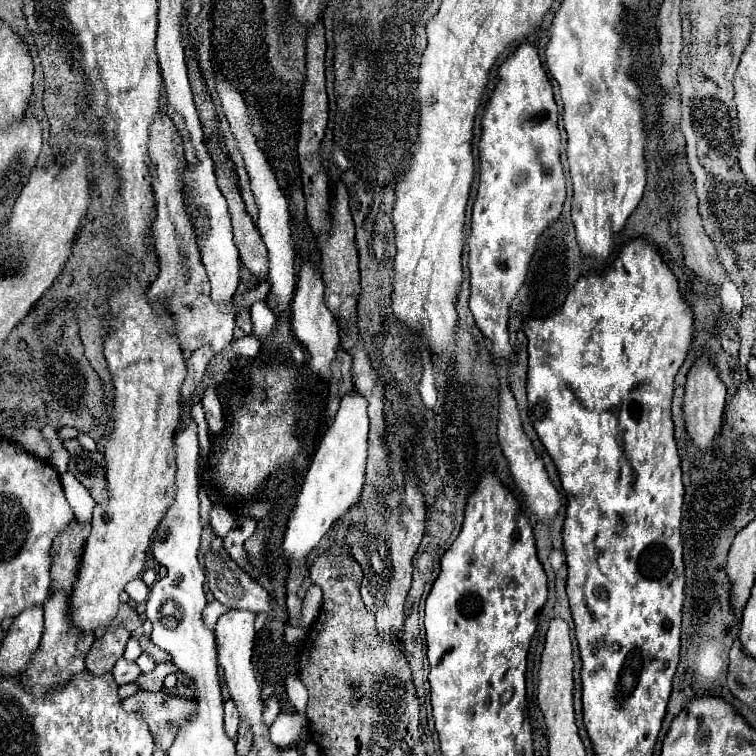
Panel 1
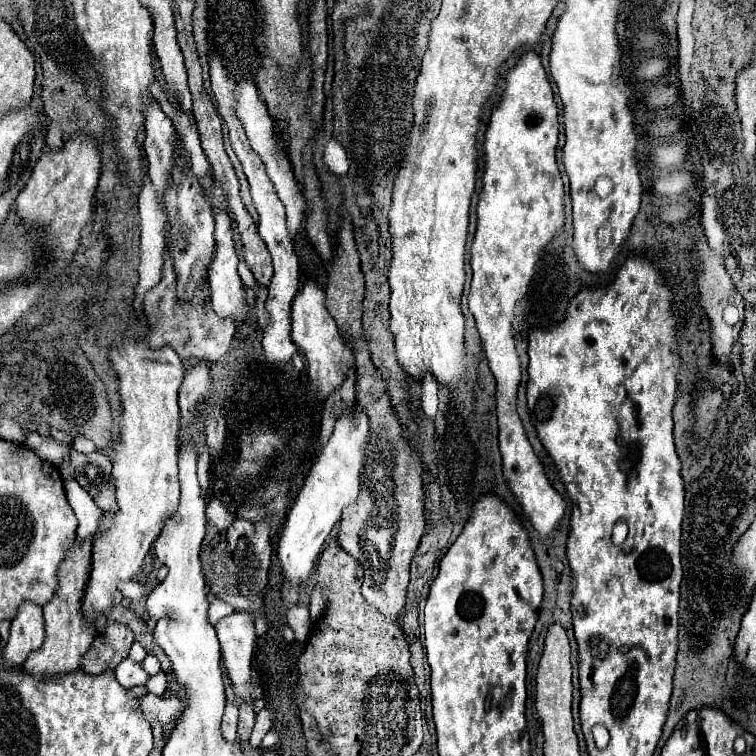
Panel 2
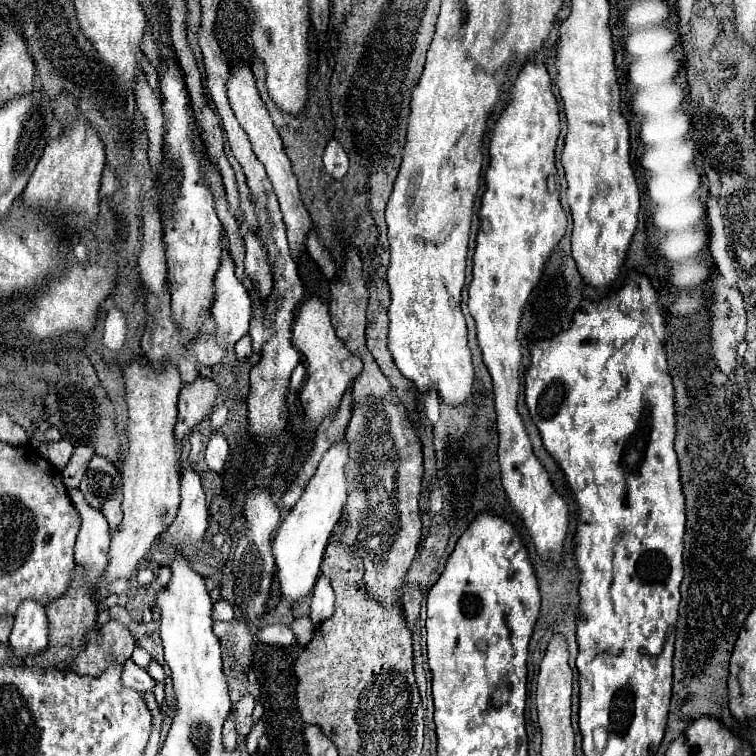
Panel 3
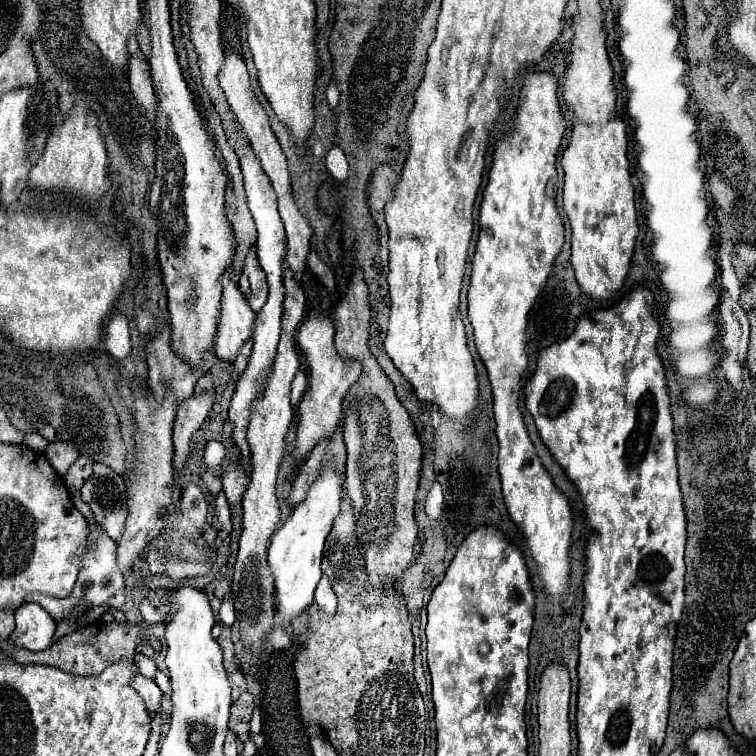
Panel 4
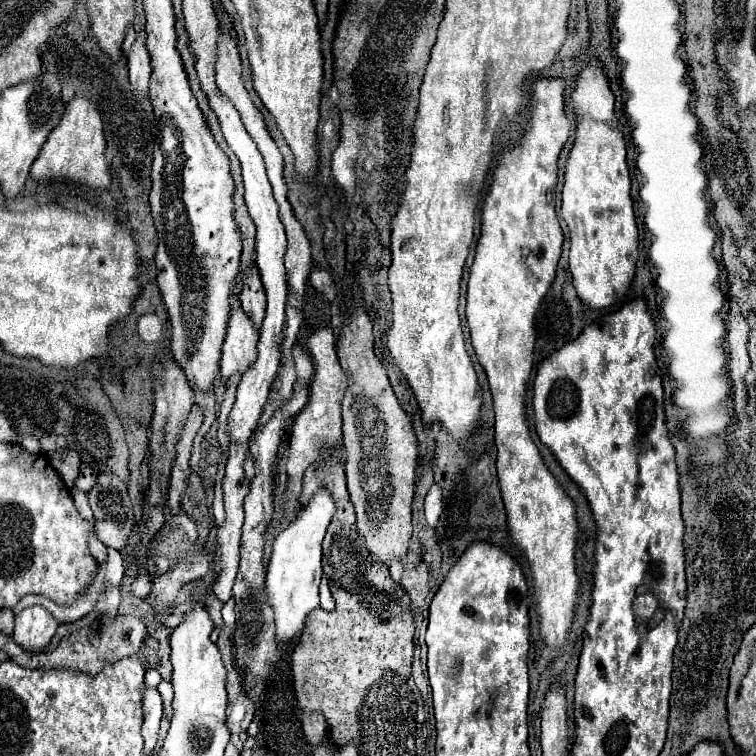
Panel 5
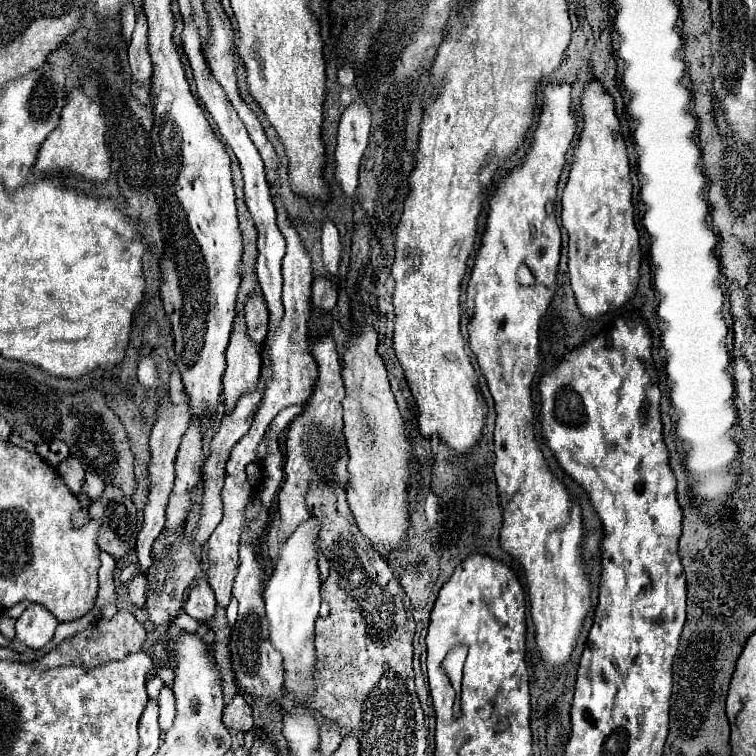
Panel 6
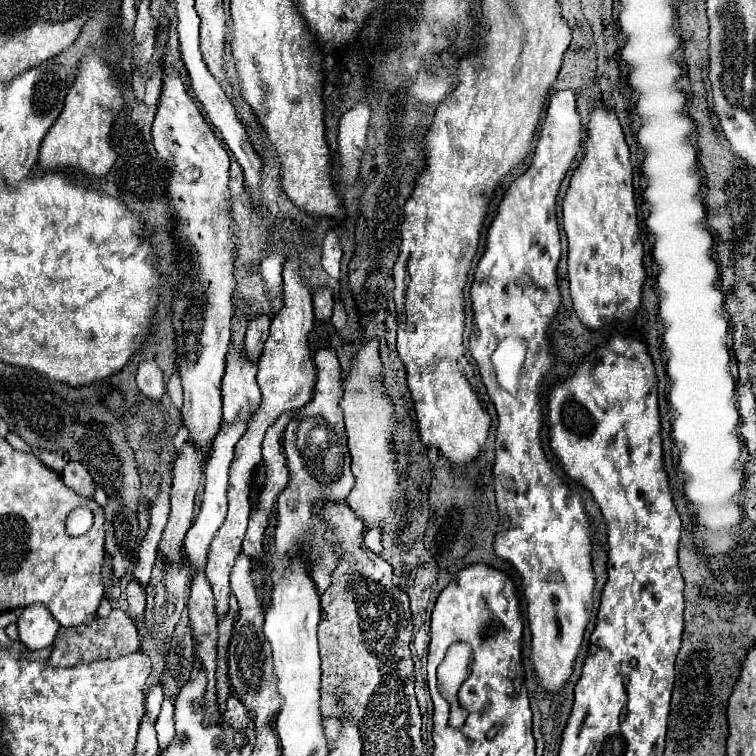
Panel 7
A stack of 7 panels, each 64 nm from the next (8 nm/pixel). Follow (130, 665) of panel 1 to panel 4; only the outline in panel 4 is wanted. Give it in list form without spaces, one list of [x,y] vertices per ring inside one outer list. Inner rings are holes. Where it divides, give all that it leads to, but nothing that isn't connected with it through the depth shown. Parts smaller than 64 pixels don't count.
[[[136,676],[136,678],[132,680],[132,686],[136,686],[136,692],[144,698],[146,710],[148,710],[150,718],[154,720],[156,714],[158,714],[158,710],[160,710],[160,702],[162,702],[162,692],[160,692],[160,688],[156,686],[156,682],[152,682],[152,680],[144,678],[144,676]]]

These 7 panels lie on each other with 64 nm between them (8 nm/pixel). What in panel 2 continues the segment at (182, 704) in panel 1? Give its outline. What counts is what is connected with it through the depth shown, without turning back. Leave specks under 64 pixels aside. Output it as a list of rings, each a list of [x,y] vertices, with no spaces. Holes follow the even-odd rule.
[[[146,694],[144,698],[138,700],[138,704],[140,704],[140,710],[146,714],[148,720],[156,718],[156,720],[162,722],[166,736],[170,734],[174,720],[180,716],[180,710],[182,710],[182,700],[176,698],[176,696],[158,698],[154,694]]]

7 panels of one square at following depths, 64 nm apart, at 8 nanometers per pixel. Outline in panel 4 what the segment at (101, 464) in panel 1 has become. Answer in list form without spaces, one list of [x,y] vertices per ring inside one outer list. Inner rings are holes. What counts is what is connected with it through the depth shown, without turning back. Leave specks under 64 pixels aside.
[[[94,464],[94,472],[82,486],[80,494],[86,502],[90,502],[96,522],[102,526],[106,536],[118,542],[124,534],[128,516],[124,478],[114,470],[108,470],[108,466]]]

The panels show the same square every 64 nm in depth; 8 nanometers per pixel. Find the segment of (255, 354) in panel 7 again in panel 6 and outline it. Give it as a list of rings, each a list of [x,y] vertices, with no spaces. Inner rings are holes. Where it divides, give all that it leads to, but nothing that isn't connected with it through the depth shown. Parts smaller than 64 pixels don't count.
[[[252,294],[246,300],[246,308],[244,308],[244,316],[246,316],[246,324],[248,324],[248,336],[256,346],[262,346],[268,334],[268,308],[266,302],[262,302],[260,296]]]

